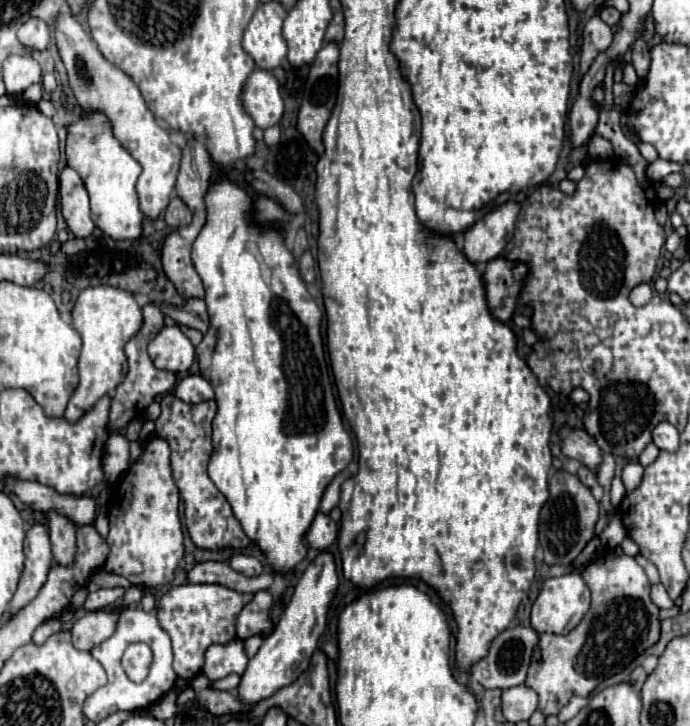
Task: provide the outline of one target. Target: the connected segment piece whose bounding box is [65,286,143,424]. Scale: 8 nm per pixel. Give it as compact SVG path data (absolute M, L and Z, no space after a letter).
M95 286L87 288L77 296L77 302L71 312L73 328L79 332L83 340L83 350L79 356L79 384L69 398L67 410L65 410L65 420L67 422L77 422L95 402L107 394L111 388L121 384L123 380L123 364L127 362L123 346L125 342L137 334L137 330L143 324L143 314L133 298L133 294L121 290L121 288L111 288L111 286Z

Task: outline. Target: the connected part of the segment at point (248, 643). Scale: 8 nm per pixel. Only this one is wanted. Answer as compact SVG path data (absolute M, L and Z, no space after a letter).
M257 634L257 636L251 636L251 638L243 640L243 650L245 650L245 654L247 654L249 658L253 658L253 656L257 654L259 646L263 644L263 640L265 640L265 636L261 636L261 634Z

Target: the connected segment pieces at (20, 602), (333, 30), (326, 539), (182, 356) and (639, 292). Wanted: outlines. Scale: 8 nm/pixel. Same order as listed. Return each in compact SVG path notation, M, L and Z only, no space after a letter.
M31 526L27 530L25 538L25 568L17 586L17 592L11 600L9 614L15 614L23 606L27 606L37 592L41 590L43 582L47 580L47 572L53 564L53 554L51 554L51 542L49 542L49 530L47 526Z
M337 8L335 14L333 14L333 20L327 28L327 34L325 34L325 40L327 42L341 42L343 40L343 28L345 28L345 20L343 20L343 10Z
M319 512L307 534L307 544L315 550L325 550L335 542L335 538L337 538L337 524L327 514Z
M173 324L165 326L151 342L149 342L149 356L157 368L169 372L187 372L195 358L195 348L183 330Z
M639 284L639 286L635 286L635 288L631 290L629 298L631 298L631 302L633 302L635 306L645 306L645 304L653 298L653 288L651 288L651 284Z

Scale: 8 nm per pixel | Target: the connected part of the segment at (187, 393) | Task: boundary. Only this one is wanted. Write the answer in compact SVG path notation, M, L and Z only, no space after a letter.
M185 376L175 388L175 396L181 398L183 402L197 404L197 402L211 400L213 398L213 388L203 376Z

